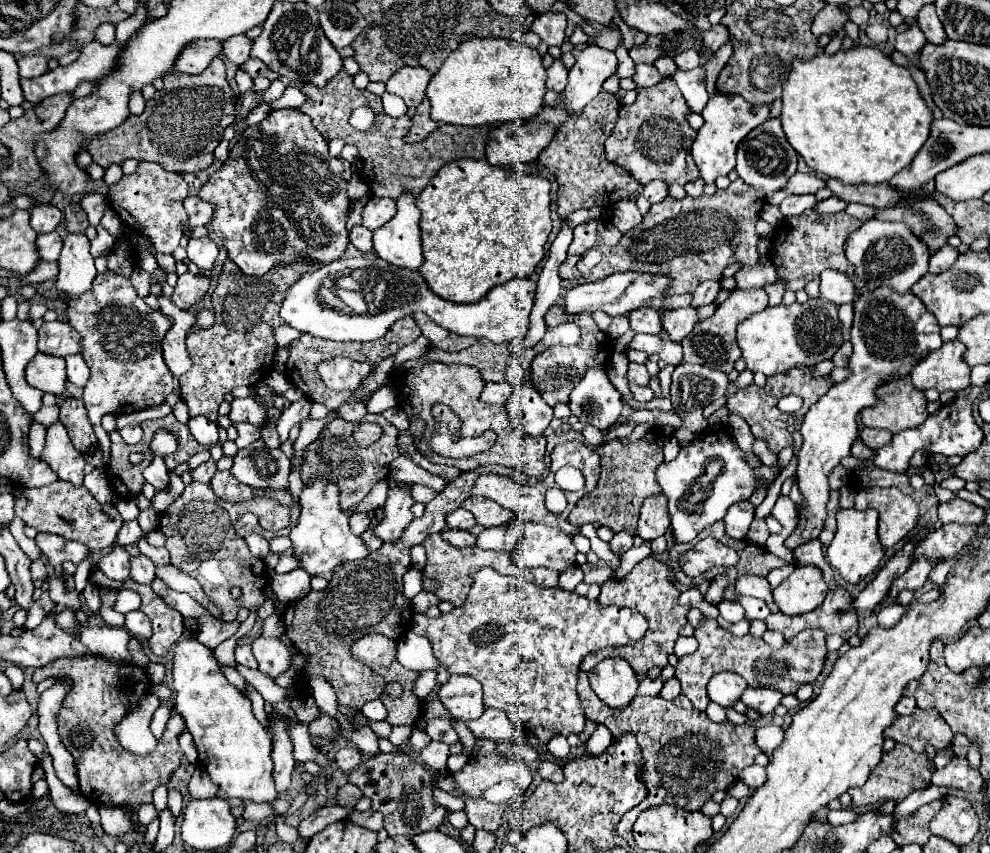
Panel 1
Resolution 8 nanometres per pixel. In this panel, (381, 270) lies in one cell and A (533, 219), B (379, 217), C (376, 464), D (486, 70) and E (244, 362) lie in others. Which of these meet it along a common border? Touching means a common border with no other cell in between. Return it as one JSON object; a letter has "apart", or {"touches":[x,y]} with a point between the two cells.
{"A":{"touches":[472,301]},"B":"apart","C":"apart","D":"apart","E":{"touches":[289,288]}}

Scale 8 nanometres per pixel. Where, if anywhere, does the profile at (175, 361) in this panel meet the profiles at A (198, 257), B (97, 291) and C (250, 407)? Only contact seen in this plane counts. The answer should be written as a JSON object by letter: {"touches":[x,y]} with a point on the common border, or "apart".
{"A":"apart","B":{"touches":[165,362]},"C":"apart"}

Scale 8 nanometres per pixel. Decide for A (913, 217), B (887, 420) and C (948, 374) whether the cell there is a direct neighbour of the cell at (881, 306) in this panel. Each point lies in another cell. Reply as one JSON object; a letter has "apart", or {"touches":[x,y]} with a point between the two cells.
{"A":"apart","B":{"touches":[876,394]},"C":{"touches":[921,359]}}

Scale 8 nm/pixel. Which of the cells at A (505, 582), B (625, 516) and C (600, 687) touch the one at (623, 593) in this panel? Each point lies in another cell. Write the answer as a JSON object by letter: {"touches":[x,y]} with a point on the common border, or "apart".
{"A":{"touches":[620,645]},"B":"apart","C":{"touches":[612,657]}}

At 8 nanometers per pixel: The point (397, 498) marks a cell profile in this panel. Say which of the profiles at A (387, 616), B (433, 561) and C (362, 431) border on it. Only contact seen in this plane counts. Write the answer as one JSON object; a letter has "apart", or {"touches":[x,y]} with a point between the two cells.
{"A":{"touches":[401,534]},"B":"apart","C":"apart"}

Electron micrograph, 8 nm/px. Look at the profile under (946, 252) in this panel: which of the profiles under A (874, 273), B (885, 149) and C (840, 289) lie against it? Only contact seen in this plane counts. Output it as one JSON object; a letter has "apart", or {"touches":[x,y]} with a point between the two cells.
{"A":{"touches":[927,262]},"B":"apart","C":"apart"}

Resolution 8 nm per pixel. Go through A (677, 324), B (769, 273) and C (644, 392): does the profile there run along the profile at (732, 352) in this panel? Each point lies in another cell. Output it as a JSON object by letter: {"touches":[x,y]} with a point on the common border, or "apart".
{"A":{"touches":[690,331]},"B":{"touches":[750,287]},"C":"apart"}

